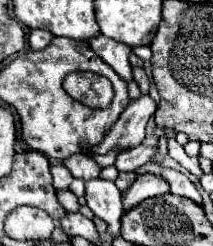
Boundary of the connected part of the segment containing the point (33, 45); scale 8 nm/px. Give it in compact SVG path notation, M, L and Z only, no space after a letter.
M33 29L33 31L29 31L29 49L31 51L41 51L41 49L45 49L51 43L51 39L53 39L51 33Z

